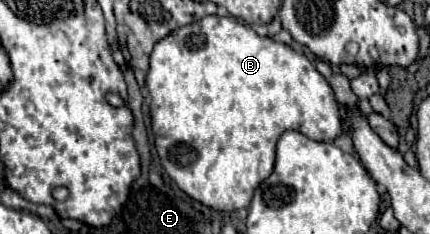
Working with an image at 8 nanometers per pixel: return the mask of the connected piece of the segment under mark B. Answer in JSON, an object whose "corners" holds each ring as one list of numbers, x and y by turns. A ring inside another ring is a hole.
{"corners":[[206,16,200,22,192,22,186,24,174,32,170,32,166,38,162,38,152,54,150,54,150,70,146,76,146,86,150,92,150,112,152,112,152,130,156,136,156,150,158,156,162,160,164,170,168,172,168,176,194,200,202,202,204,206,210,206,214,210,226,210,226,212,234,212,240,208,248,208,250,206,250,198,254,194,254,190,258,188,258,184,262,180,266,180,274,168,274,154,276,154,276,142,280,138,282,132,286,130,298,130,306,136,310,136,312,140,322,140,322,142,330,142,336,136,342,134,342,116,340,116,340,106,334,98,334,92,330,88,330,84,326,82,326,78,314,68,314,64,306,58,304,52,296,52,294,48,276,42,268,36,260,36,256,34,252,28,248,28,246,24,238,22,232,16]]}

